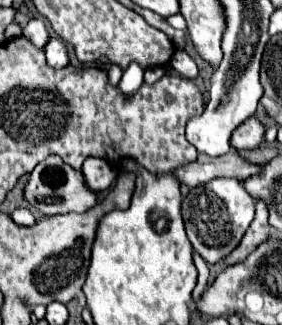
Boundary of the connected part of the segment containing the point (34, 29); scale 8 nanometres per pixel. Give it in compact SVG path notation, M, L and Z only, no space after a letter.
M32 19L26 27L24 27L24 31L22 31L22 35L26 35L26 39L30 39L36 47L46 47L46 43L48 43L48 39L50 39L50 33L48 33L48 29L46 29L46 25L44 25L44 21L42 19Z

